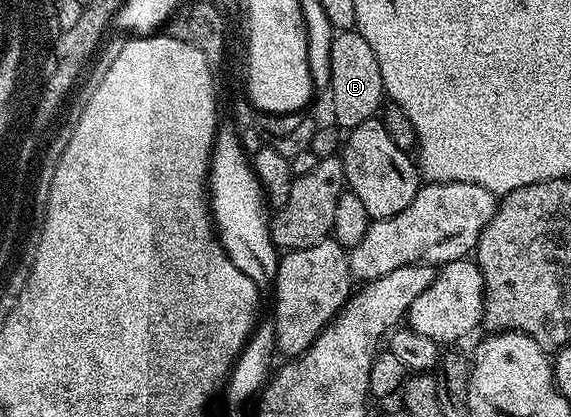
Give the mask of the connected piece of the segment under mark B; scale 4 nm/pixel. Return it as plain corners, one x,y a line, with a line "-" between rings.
356,31
338,32
331,43
330,55
331,73
327,95
333,104
332,120
345,131
359,127
359,123
364,121
374,120
386,95
379,59
375,59
375,51
371,51
367,39
363,39
363,35

